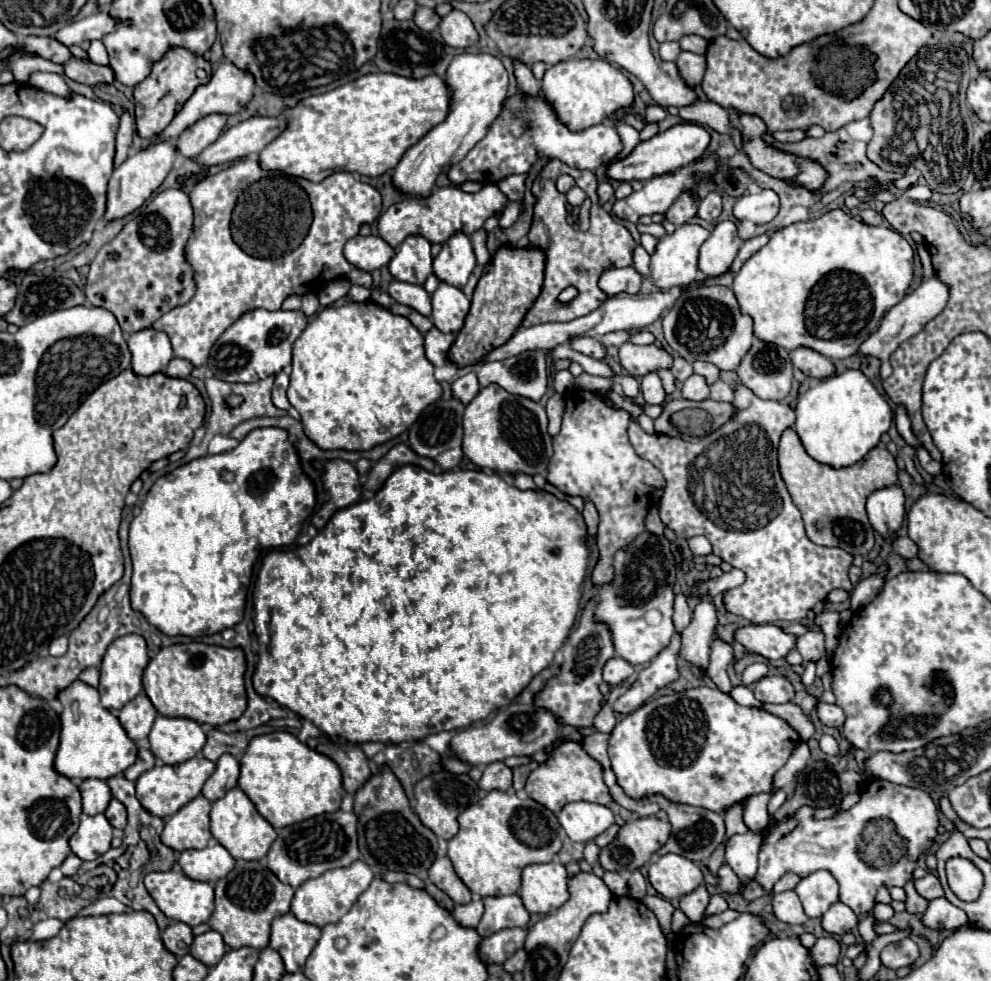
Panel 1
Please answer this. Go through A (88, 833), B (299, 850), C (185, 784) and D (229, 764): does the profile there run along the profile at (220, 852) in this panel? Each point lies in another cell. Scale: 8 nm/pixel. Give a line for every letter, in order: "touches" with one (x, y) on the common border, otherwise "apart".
A: apart
B: apart
C: apart
D: apart

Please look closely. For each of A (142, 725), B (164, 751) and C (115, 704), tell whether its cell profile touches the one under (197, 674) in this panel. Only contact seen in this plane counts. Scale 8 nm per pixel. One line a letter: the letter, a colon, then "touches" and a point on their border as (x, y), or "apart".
A: touches (150, 701)
B: touches (183, 717)
C: touches (142, 675)

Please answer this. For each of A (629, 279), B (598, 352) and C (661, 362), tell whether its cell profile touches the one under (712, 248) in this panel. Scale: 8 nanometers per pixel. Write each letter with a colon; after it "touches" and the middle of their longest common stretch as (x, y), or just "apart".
A: apart
B: apart
C: apart

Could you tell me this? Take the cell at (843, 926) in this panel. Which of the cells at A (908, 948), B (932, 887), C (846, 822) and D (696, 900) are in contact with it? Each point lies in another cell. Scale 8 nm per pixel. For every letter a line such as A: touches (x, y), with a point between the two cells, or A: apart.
A: apart
B: apart
C: touches (850, 908)
D: apart

